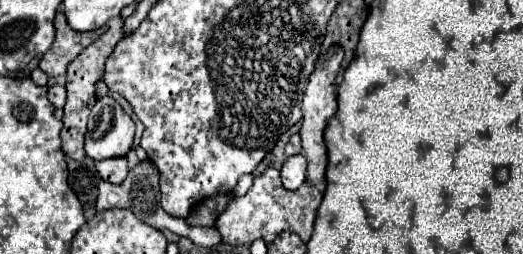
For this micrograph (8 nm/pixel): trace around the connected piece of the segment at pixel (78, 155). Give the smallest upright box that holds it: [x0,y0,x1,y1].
[60,17,124,161]

